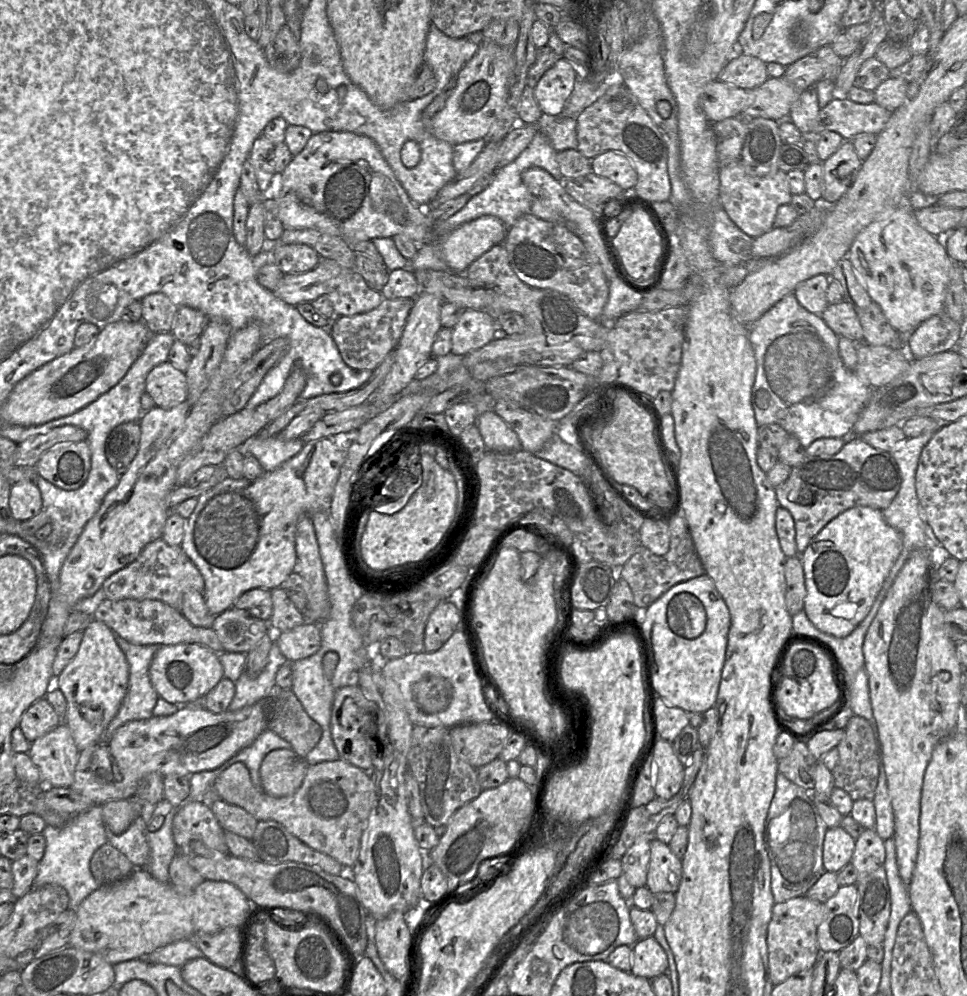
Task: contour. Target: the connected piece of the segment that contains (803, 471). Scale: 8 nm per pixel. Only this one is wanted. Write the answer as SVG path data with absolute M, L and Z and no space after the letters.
M855 437L834 455L810 456L805 453L803 461L793 467L788 479L775 489L779 505L787 509L794 519L797 551L803 553L811 540L842 512L856 506L867 506L880 511L888 508L901 482L899 467L890 452L874 448L861 437Z

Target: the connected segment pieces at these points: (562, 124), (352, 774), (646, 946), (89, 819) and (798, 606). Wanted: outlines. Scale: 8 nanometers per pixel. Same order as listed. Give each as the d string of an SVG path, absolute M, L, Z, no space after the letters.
M542 113L538 122L530 125L537 125L538 132L549 137L552 147L557 152L577 149L576 119Z
M337 759L309 765L301 786L289 796L273 797L252 783L250 772L243 763L235 763L223 771L214 783L217 798L243 808L258 821L273 820L282 824L303 843L336 859L343 867L352 867L358 858L360 841L375 798L375 785L371 773Z
M653 937L638 939L632 946L631 973L651 980L668 971L668 958Z
M92 805L87 810L73 815L63 827L46 825L42 834L46 840L46 847L44 855L38 863L33 888L49 884L61 886L69 896L68 909L76 909L86 897L100 887L89 866L94 853L108 843L102 805Z
M789 557L785 563L786 594L785 604L787 611L793 617L804 610L806 586L804 569L798 557Z

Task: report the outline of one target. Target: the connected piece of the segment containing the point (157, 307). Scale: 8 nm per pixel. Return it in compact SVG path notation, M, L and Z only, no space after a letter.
M163 293L143 297L142 320L154 333L170 332L178 307Z

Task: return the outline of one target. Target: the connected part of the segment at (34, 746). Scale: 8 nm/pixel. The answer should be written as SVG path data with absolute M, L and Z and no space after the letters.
M65 723L32 742L28 751L46 787L71 787L79 754Z

